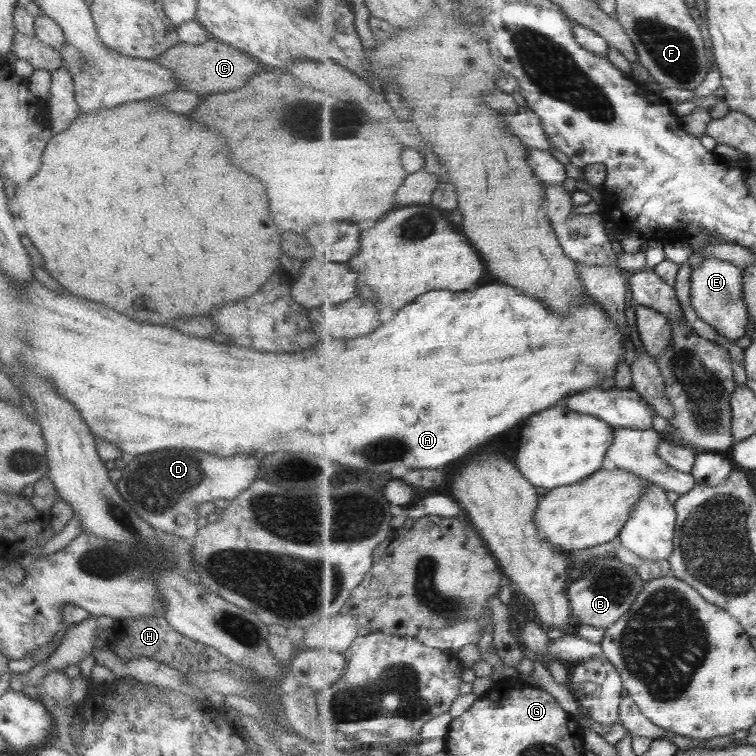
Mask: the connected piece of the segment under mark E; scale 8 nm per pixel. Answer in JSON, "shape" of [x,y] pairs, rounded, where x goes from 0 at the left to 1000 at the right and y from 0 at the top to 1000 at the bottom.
{"shape":[[[950,341],[931,343],[930,351],[915,360],[915,405],[929,425],[940,430],[971,455],[976,447],[989,443],[992,414],[985,389],[985,357],[968,347]]]}

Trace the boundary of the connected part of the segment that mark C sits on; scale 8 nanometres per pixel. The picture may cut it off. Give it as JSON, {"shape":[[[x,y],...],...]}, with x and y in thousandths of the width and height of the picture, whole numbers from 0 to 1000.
{"shape":[[[276,50],[269,58],[262,60],[233,58],[229,63],[220,66],[217,71],[212,71],[204,81],[228,93],[233,107],[238,110],[238,118],[259,122],[266,127],[275,126],[278,122],[312,119],[323,114],[331,101],[356,91],[325,69],[313,66],[283,50]]]}

